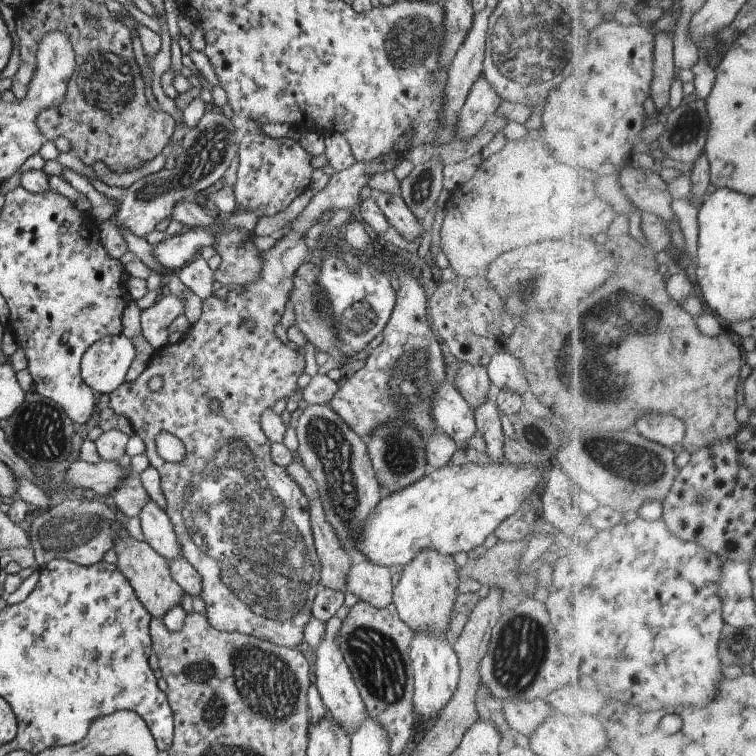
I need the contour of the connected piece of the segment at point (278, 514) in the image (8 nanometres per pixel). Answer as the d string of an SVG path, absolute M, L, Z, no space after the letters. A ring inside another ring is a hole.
M409 132L403 134L403 136L399 136L399 138L393 142L393 148L391 148L387 154L383 154L383 156L379 156L379 158L375 158L375 160L355 161L355 164L351 164L347 170L341 170L341 172L331 174L329 180L327 180L327 184L320 190L313 192L313 196L307 206L301 210L297 218L289 223L289 232L282 238L277 237L278 241L275 242L267 252L263 251L263 256L261 256L261 260L263 260L263 264L261 264L261 274L255 282L251 282L251 284L247 284L247 286L243 288L229 287L229 292L226 292L223 298L219 298L213 293L207 296L207 298L203 298L203 300L201 300L199 318L190 325L189 330L182 335L177 342L173 344L168 342L165 346L154 351L145 370L143 370L133 382L123 382L113 392L108 394L109 408L111 408L115 414L121 414L127 418L133 433L137 434L144 442L144 454L147 457L148 464L153 466L159 473L160 487L165 500L165 514L173 526L183 558L189 562L199 573L199 576L201 576L201 594L199 594L199 596L203 604L205 604L205 618L215 630L227 633L237 631L247 636L254 636L255 638L272 642L275 645L292 649L296 649L296 646L303 642L303 628L312 615L310 606L314 594L318 591L318 580L320 576L320 564L314 550L307 512L310 501L305 498L299 486L293 482L293 479L286 473L286 470L271 460L270 442L265 438L265 434L263 434L263 431L260 429L259 419L261 412L267 410L267 408L271 408L276 400L293 397L293 393L301 385L298 377L303 374L304 360L303 352L299 352L297 348L291 344L288 346L283 344L273 333L273 328L275 328L275 324L279 322L279 318L281 318L284 311L284 306L288 302L291 288L293 288L293 275L295 274L295 270L309 257L309 242L303 238L305 230L324 218L323 212L325 211L355 211L357 202L360 202L359 190L367 185L367 180L371 178L371 174L379 174L379 172L385 172L385 170L392 170L399 160L404 158L405 152L411 145L410 137L411 134L409 134ZM245 320L251 320L251 322L253 322L253 328L251 328L249 332L245 332L245 330L241 328L241 324L243 324ZM153 376L159 376L162 379L162 386L156 391L150 391L147 387L147 382ZM211 400L217 400L217 404L219 404L219 412L215 412L215 414L211 412L211 408L209 408L209 402L211 402ZM159 432L168 432L183 444L185 458L183 458L181 462L165 462L165 460L157 454L157 450L155 450L155 436L157 436Z

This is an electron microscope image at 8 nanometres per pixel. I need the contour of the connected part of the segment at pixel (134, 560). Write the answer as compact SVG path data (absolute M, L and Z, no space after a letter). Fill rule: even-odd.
M133 537L117 538L113 540L113 552L117 556L115 566L131 585L135 596L150 614L150 618L163 618L167 610L181 604L185 595L179 585L171 578L167 561L149 546L144 540L138 541Z

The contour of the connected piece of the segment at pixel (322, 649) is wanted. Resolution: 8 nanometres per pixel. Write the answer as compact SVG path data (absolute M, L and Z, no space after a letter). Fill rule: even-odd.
M336 616L328 618L327 622L324 622L325 631L323 638L321 638L321 642L317 644L317 648L314 651L315 684L328 716L331 717L335 724L339 724L345 730L345 734L350 737L351 734L357 732L361 722L367 720L368 714L367 710L365 710L365 704L363 704L363 700L361 700L361 696L359 696L357 687L353 682L350 670L347 668L343 656L341 656L339 645L335 642L341 623L342 621Z

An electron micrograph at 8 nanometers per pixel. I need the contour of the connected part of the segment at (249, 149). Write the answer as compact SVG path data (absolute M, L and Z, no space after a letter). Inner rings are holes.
M247 119L247 128L239 138L235 183L232 184L235 208L253 212L257 218L274 216L306 190L311 178L311 157L298 141L291 138L271 138L261 132L259 122Z

